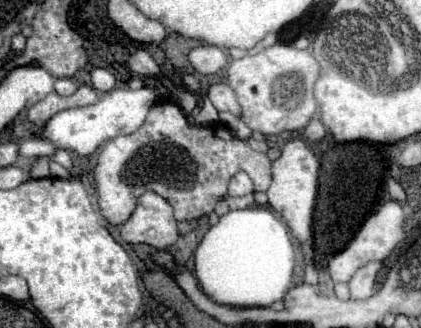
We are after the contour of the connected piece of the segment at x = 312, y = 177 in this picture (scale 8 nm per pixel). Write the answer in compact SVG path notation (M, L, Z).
M292 138L284 144L282 154L272 162L272 184L268 188L268 204L280 212L288 222L292 234L302 242L304 250L312 244L312 210L318 192L318 170L320 162L302 138Z

